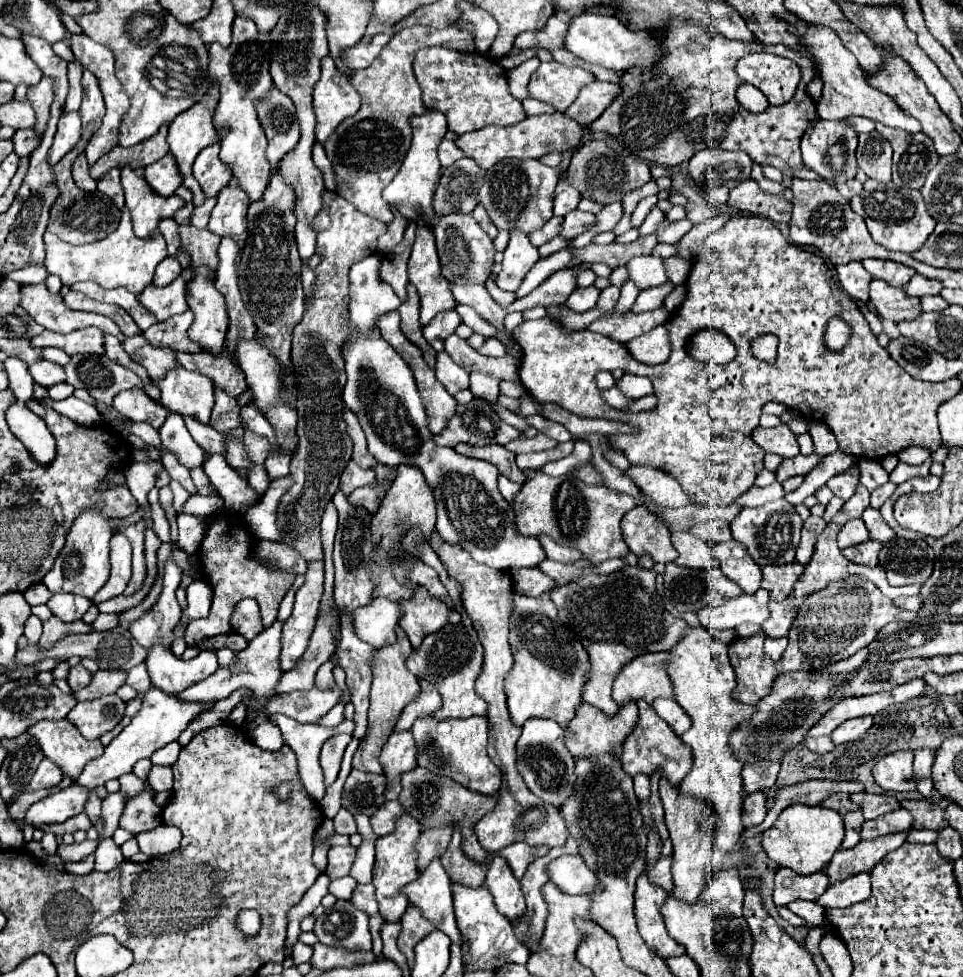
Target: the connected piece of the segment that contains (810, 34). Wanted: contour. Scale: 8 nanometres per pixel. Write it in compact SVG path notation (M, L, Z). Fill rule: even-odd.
M809 25L809 29L799 29L799 31L801 31L799 33L801 43L811 51L811 55L817 63L817 69L821 71L821 79L823 79L823 95L817 101L817 109L819 109L821 119L843 119L847 115L861 115L861 117L867 117L871 121L879 121L887 127L903 129L907 133L921 131L919 121L905 115L903 109L889 95L877 91L875 87L871 87L867 83L867 75L859 67L855 55L851 55L851 51L847 51L843 47L843 43L835 35L835 31L831 31L829 27L821 27L821 25Z

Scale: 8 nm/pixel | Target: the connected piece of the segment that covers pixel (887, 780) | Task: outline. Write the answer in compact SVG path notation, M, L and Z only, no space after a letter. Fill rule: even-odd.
M895 751L873 767L875 783L885 791L915 791L913 753Z

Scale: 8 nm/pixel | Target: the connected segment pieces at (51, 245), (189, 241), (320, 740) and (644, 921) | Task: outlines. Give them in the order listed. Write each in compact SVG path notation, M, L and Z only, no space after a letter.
M127 207L121 209L123 217L119 221L119 227L107 235L101 241L89 243L89 245L69 245L65 241L61 241L57 235L53 233L45 233L43 241L45 241L45 267L49 273L59 275L61 281L65 285L73 285L77 281L93 281L105 289L115 289L115 287L125 287L131 293L139 295L149 283L153 283L153 275L155 275L155 267L167 257L167 247L165 247L165 239L159 231L153 231L151 237L147 239L139 239L133 233L131 227L131 219L127 217Z
M181 225L179 237L181 237L181 249L187 251L191 267L199 267L199 263L203 263L205 267L215 269L219 265L217 257L217 249L221 243L219 235L213 235L209 229L195 229L193 225Z
M273 715L273 723L279 725L283 733L285 745L289 745L299 761L299 783L305 787L309 797L319 803L325 795L325 783L323 783L323 771L319 765L319 751L321 745L337 735L337 733L353 733L353 721L343 721L337 727L321 727L321 725L303 725L295 719L289 719L285 715Z
M645 873L637 879L637 887L635 887L637 927L639 927L639 933L645 939L645 943L651 949L655 949L663 959L685 953L685 947L681 947L679 943L675 943L675 939L669 937L663 915L659 913L659 907L663 905L665 897L667 897L667 893L661 887L649 883Z

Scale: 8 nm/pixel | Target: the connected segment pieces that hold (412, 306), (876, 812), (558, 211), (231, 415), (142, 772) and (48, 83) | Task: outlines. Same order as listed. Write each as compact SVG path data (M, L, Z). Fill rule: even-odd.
M411 283L407 285L407 301L399 307L399 313L401 313L401 331L405 333L405 337L411 343L415 343L423 351L423 357L425 357L427 365L435 367L437 351L423 337L421 323L419 323L419 295L417 295L417 291Z
M855 793L855 795L851 795L851 799L861 805L861 811L865 815L865 819L877 819L877 817L901 807L899 801L893 795L887 795L887 793L883 793L883 795Z
M559 181L555 189L555 215L567 215L569 211L577 209L577 203L581 201L581 195L575 187L571 187L567 181Z
M219 387L215 389L215 407L213 407L209 425L215 427L217 431L231 431L235 427L241 427L237 399L227 397L227 393L221 391Z
M141 759L141 761L137 761L135 767L133 767L133 773L135 773L147 787L149 787L149 783L147 783L149 771L151 771L151 761L149 761L149 759Z
M43 77L39 85L29 87L29 101L35 107L35 113L39 115L39 119L35 121L35 133L41 139L43 131L47 127L47 119L49 119L49 107L53 101L53 79Z

